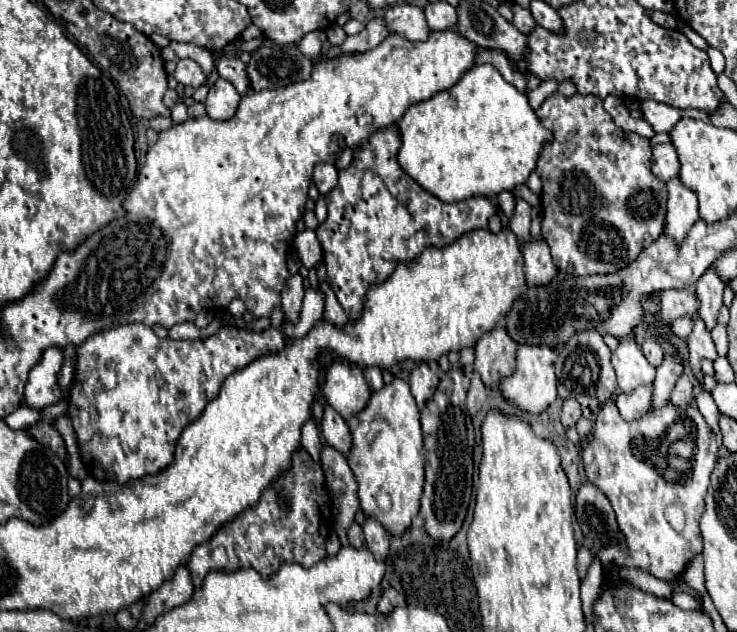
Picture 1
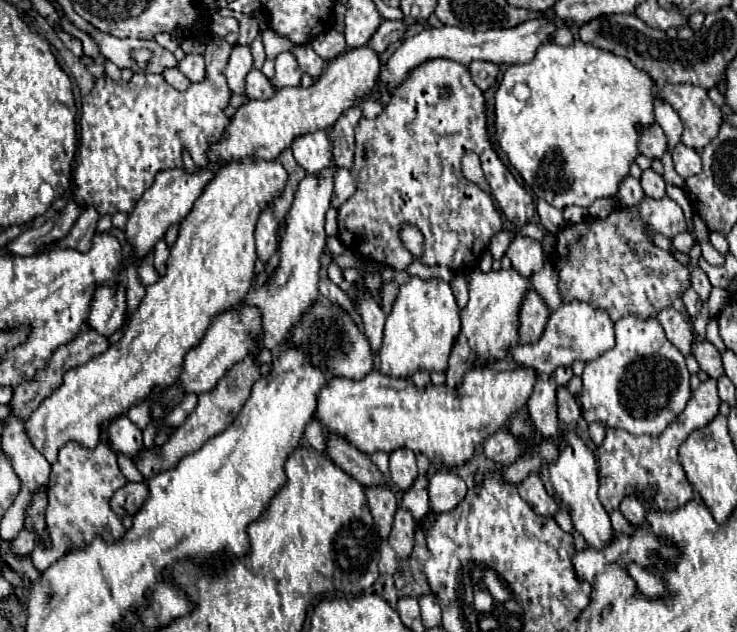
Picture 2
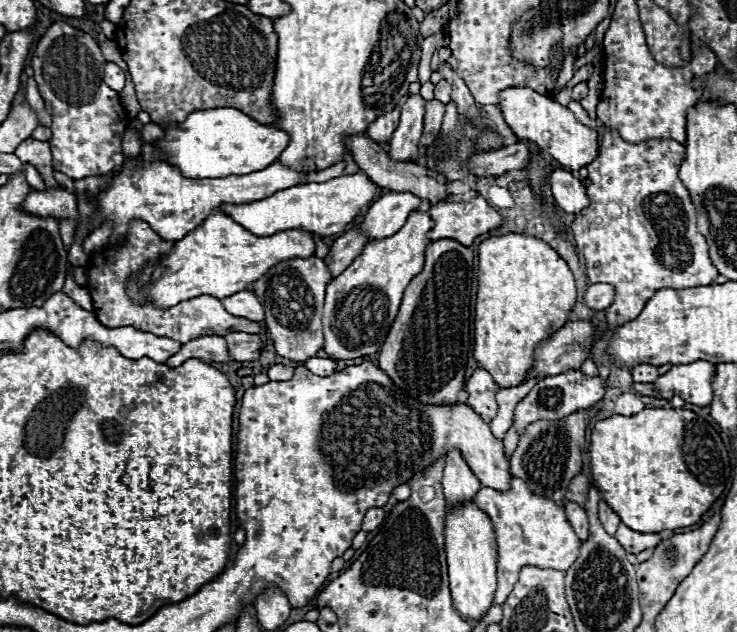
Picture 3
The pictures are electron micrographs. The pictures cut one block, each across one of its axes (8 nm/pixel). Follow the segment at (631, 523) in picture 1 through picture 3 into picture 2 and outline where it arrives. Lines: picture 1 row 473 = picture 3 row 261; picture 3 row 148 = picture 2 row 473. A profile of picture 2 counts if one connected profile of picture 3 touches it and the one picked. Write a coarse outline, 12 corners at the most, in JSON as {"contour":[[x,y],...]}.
{"contour":[[716,380],[702,382],[660,436],[606,428],[600,502],[654,488],[652,506],[692,500],[678,448],[718,414]]}

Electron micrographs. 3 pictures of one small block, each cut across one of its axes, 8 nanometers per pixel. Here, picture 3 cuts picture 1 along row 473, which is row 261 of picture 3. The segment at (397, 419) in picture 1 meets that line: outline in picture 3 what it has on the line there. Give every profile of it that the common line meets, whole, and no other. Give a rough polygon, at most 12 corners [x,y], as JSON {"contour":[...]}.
{"contour":[[414,210],[326,286],[324,352],[382,348],[434,222]]}

